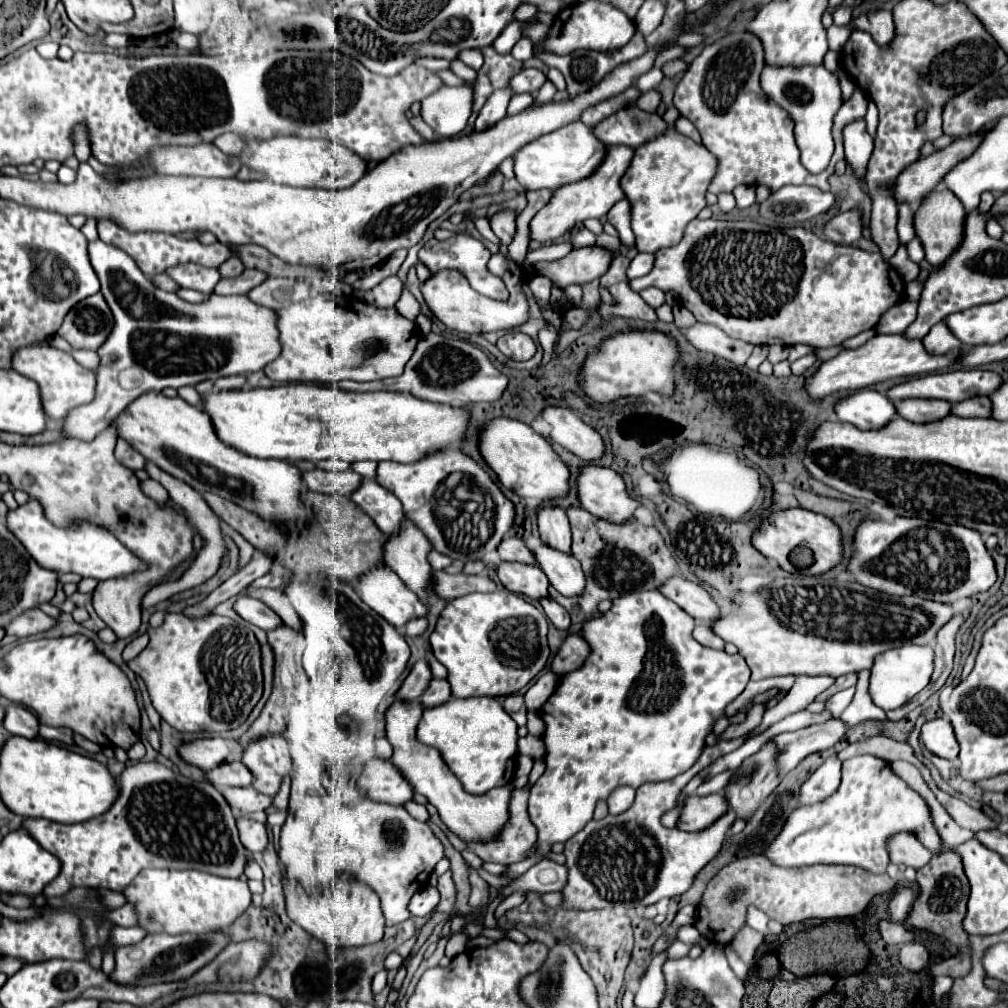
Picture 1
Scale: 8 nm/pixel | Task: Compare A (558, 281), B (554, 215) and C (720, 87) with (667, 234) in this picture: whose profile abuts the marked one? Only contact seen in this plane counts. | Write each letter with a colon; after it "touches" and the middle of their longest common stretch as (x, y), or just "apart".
A: apart
B: touches (625, 173)
C: touches (715, 160)

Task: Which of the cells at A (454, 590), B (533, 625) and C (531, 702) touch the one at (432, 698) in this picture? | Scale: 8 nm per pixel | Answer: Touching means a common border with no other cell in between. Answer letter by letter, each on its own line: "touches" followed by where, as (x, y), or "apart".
A: apart
B: touches (450, 688)
C: apart

